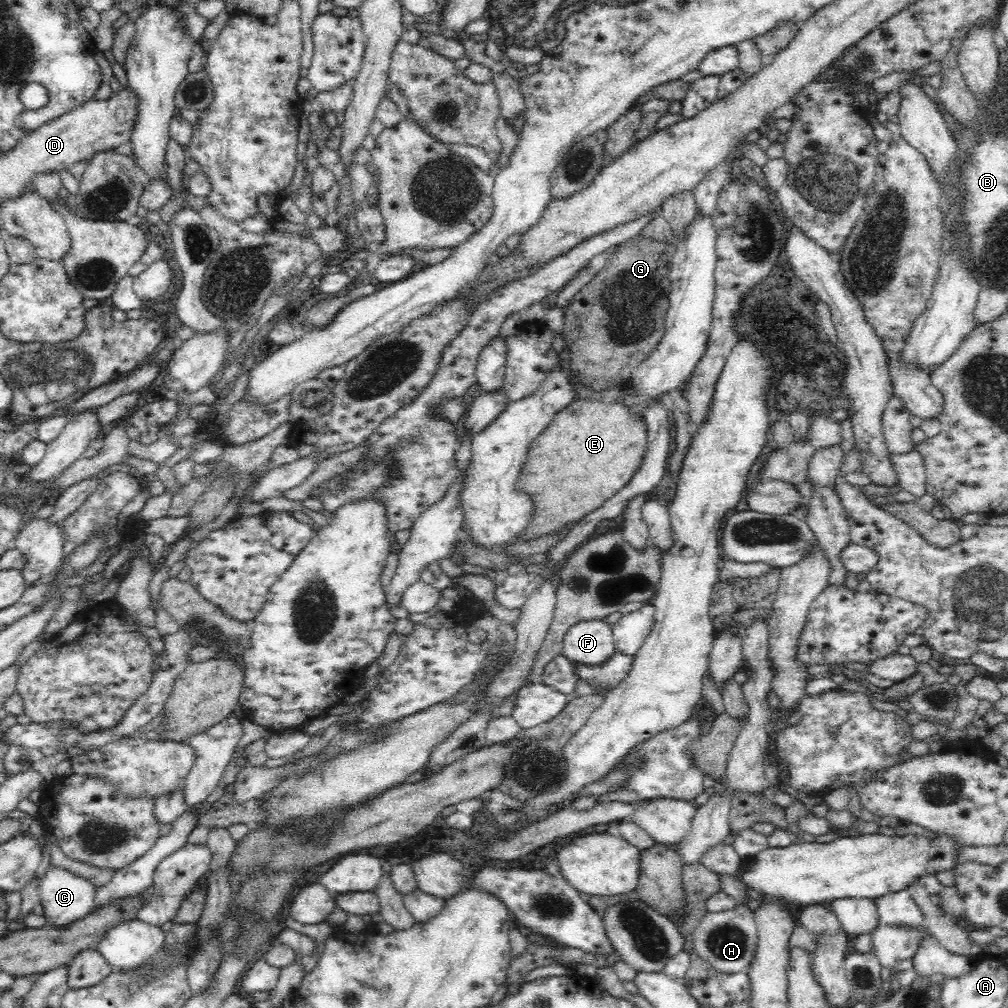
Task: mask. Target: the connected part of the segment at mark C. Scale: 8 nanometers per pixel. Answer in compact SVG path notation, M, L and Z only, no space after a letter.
M51 864L40 878L39 888L43 915L52 926L66 926L95 908L96 884L67 868Z

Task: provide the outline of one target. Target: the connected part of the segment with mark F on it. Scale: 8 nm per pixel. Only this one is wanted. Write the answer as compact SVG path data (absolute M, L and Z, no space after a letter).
M604 618L582 620L564 636L563 654L574 664L600 664L615 650L612 624Z

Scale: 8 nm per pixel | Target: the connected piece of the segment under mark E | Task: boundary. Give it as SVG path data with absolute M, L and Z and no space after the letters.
M576 396L568 406L564 406L554 420L544 429L529 448L529 457L524 463L516 488L531 494L533 515L529 525L523 530L523 538L536 538L556 532L568 522L578 522L589 512L602 506L612 498L630 479L642 464L648 444L648 423L643 415L636 415L621 401L604 402L601 400L581 399Z

